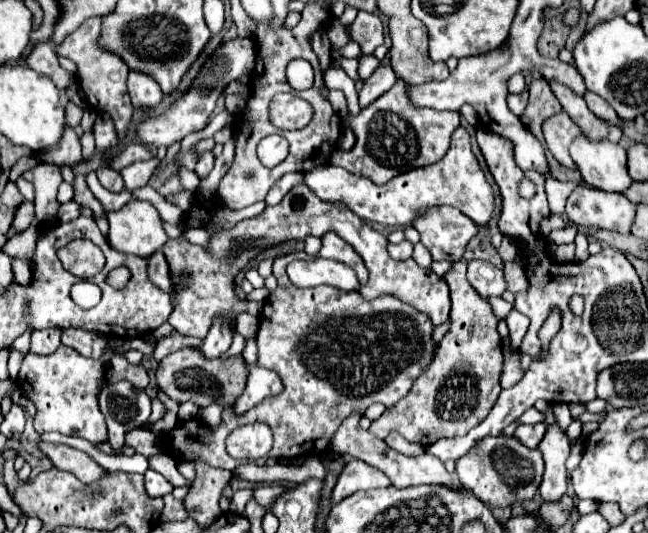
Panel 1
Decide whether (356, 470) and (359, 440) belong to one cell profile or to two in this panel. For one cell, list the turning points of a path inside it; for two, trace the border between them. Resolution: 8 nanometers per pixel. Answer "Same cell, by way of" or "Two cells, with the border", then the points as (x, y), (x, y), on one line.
Two cells, with the border (353, 459), (364, 461), (365, 463), (371, 465), (371, 467), (376, 467), (377, 469), (379, 469), (379, 471), (382, 471), (391, 480), (392, 484)

